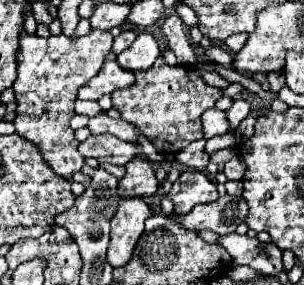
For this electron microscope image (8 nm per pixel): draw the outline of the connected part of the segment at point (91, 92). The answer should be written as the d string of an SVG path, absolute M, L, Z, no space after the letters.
M106 60L100 74L78 90L80 100L98 100L104 94L112 94L116 88L128 88L134 84L134 74L124 70L116 60Z

